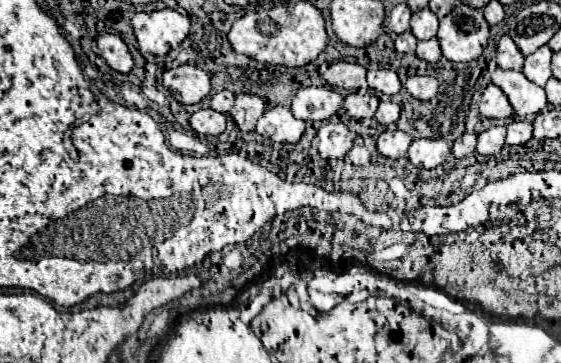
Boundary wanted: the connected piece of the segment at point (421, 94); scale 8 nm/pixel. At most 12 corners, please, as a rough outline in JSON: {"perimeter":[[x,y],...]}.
{"perimeter":[[433,76],[407,78],[405,88],[413,98],[431,102],[439,84]]}

